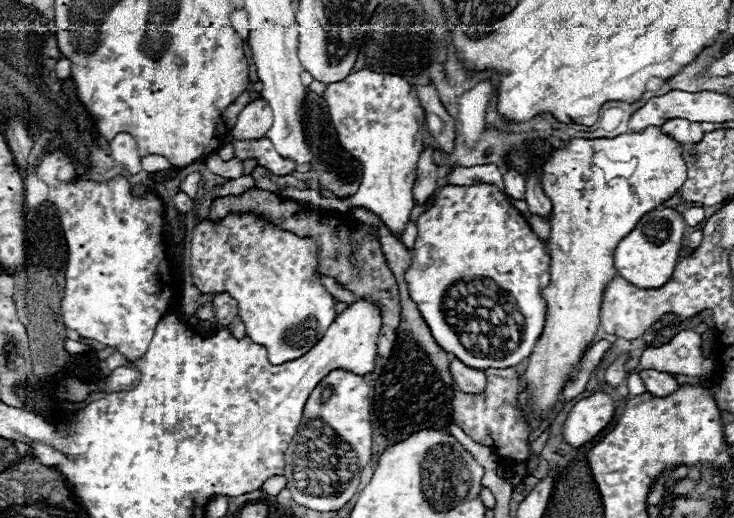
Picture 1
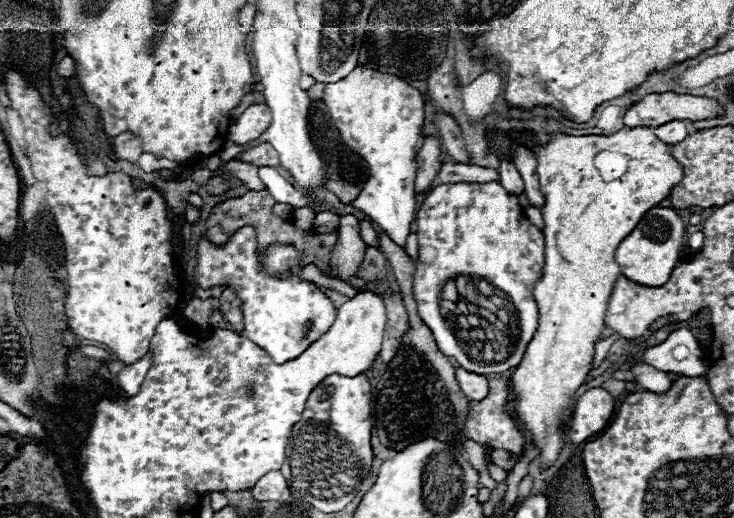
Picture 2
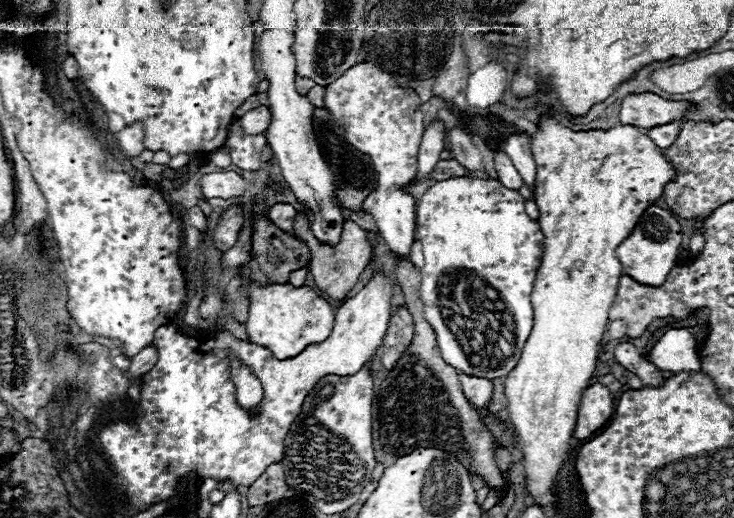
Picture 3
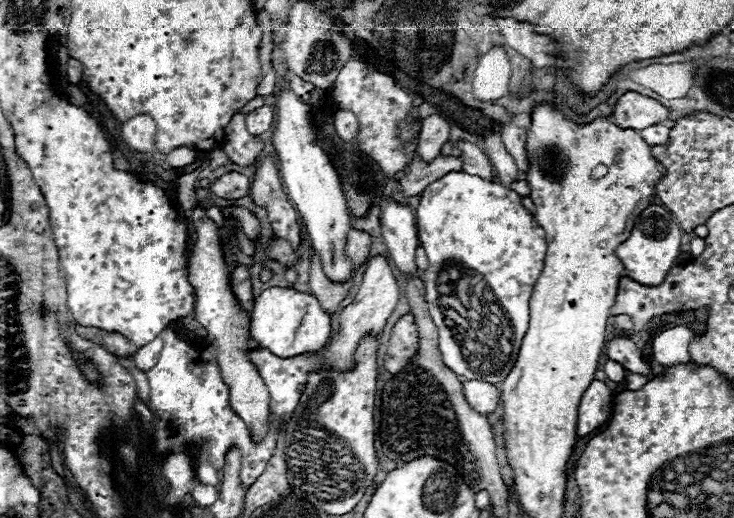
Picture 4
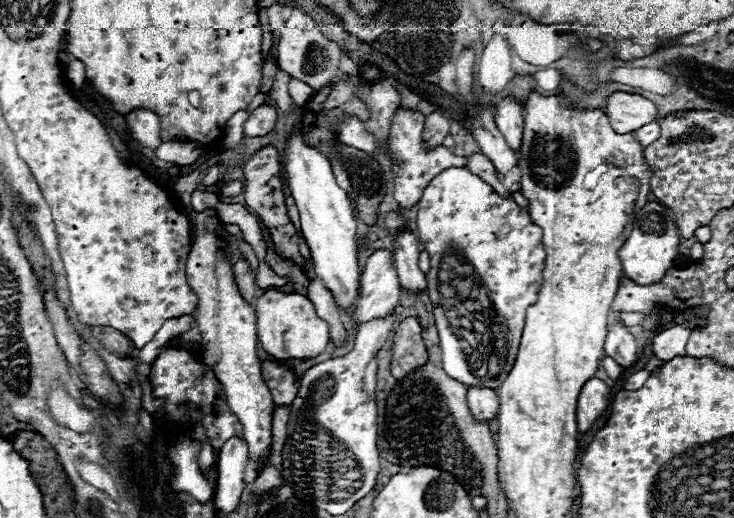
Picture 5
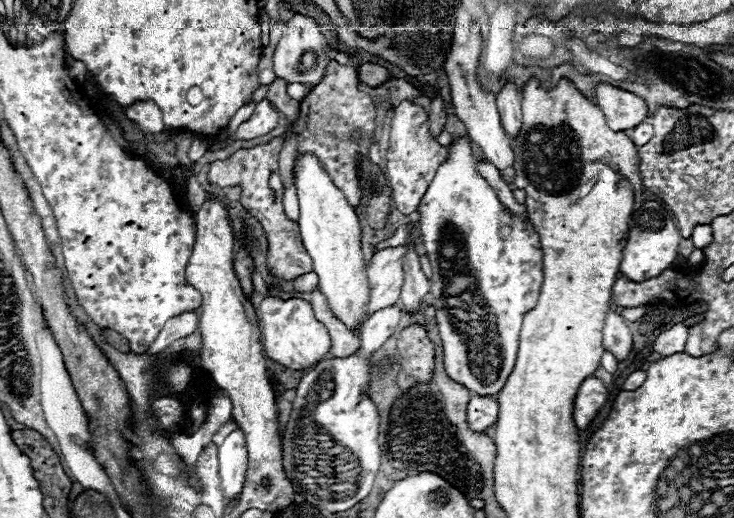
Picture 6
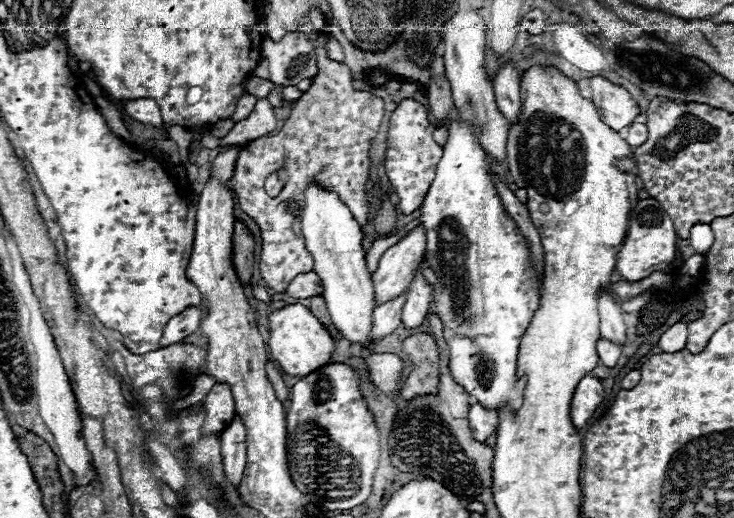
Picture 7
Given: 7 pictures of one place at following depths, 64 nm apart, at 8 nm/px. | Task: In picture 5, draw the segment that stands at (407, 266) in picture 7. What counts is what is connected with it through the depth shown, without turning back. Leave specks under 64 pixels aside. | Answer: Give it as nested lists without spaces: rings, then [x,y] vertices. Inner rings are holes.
[[[376,250],[362,270],[362,294],[352,314],[354,324],[386,316],[400,302],[400,280],[392,250]]]

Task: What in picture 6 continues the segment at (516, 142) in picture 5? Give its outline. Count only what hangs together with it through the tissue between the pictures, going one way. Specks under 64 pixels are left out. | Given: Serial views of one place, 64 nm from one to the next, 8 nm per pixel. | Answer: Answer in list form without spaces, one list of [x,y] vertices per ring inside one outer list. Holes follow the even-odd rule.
[[[510,80],[502,86],[502,90],[500,90],[498,96],[496,96],[498,114],[500,114],[502,124],[504,124],[504,130],[508,132],[510,138],[516,136],[516,132],[520,130],[520,124],[522,124],[520,100],[522,100],[520,88],[518,88],[514,82],[510,82]]]

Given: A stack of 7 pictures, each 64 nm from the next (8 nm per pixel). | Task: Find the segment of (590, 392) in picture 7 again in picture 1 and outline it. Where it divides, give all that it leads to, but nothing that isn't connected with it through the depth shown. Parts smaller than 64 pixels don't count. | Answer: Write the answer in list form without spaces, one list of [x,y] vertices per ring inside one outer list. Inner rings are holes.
[[[592,392],[574,404],[574,408],[568,412],[564,424],[564,440],[574,448],[590,442],[610,424],[614,410],[616,406],[608,392]]]

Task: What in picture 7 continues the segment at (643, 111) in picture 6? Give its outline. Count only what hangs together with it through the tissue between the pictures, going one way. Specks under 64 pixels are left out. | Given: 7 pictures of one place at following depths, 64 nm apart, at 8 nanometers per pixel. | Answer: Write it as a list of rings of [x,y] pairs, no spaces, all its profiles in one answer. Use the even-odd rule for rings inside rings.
[[[604,76],[590,78],[590,88],[594,90],[592,104],[596,106],[604,124],[618,132],[634,122],[634,118],[638,116],[638,106],[628,90],[612,84]]]

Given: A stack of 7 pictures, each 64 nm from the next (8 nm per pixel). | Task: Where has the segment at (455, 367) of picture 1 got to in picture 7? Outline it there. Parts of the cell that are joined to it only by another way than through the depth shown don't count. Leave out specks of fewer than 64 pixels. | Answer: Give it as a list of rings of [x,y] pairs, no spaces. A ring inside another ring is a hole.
[[[472,404],[470,406],[470,430],[472,430],[472,436],[478,440],[478,442],[486,442],[496,426],[498,426],[498,414],[496,412],[488,412],[484,410],[480,404]]]

